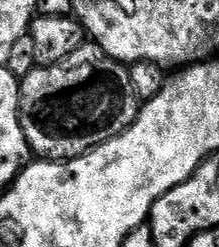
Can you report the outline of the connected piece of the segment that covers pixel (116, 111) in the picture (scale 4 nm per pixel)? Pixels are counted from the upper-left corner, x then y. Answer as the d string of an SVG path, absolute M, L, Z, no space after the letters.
M95 42L78 46L67 58L54 64L43 64L31 70L31 74L20 77L21 82L21 125L30 149L38 157L47 160L68 162L74 156L84 156L103 142L118 136L137 120L139 101L135 86L131 86L129 68L121 61L111 58Z

